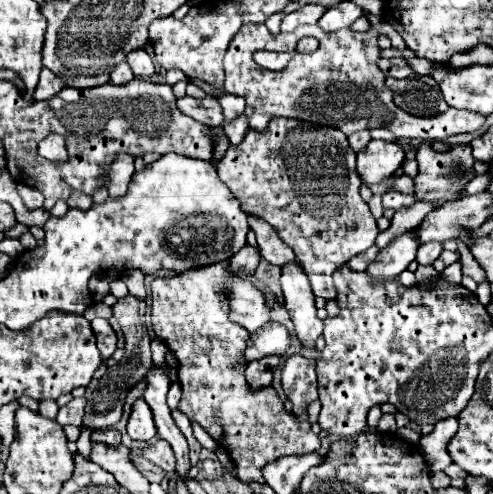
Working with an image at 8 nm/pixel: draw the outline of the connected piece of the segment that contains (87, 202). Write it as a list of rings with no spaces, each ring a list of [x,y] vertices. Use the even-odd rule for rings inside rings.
[[[72,192],[70,198],[66,200],[66,204],[68,204],[68,206],[78,206],[78,208],[82,208],[82,210],[88,210],[88,208],[92,206],[92,196],[88,196],[88,194],[84,194],[84,192]]]

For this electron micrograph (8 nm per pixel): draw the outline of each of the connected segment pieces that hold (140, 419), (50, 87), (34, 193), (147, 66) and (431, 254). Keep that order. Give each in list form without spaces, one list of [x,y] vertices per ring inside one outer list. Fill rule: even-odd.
[[[144,400],[134,402],[132,416],[128,420],[128,434],[132,440],[140,440],[140,442],[150,442],[156,436],[152,412]]]
[[[42,68],[40,82],[38,82],[36,90],[34,90],[34,98],[36,100],[48,100],[50,96],[58,94],[62,88],[64,88],[64,82],[56,74],[52,74],[48,68]]]
[[[18,184],[18,192],[20,192],[24,204],[26,204],[30,210],[40,208],[40,206],[44,204],[44,196],[42,196],[36,188],[30,188],[30,186],[26,186],[26,184]]]
[[[136,50],[136,52],[130,52],[128,54],[128,64],[132,68],[132,72],[136,76],[142,76],[142,78],[148,78],[154,74],[154,62],[150,58],[150,54],[146,50]]]
[[[428,242],[426,246],[418,248],[416,262],[418,264],[432,264],[440,254],[442,254],[442,244],[440,242]]]

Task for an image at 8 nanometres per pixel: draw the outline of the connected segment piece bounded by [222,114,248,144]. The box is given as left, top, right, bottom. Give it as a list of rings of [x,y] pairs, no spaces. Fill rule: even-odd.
[[[242,114],[238,120],[234,120],[232,124],[222,126],[222,128],[224,128],[226,136],[230,138],[230,144],[240,144],[244,140],[246,132],[248,132],[248,120],[244,120],[244,114]]]

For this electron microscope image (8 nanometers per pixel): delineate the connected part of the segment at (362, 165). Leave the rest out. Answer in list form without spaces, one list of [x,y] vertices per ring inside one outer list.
[[[370,140],[358,154],[358,172],[364,184],[378,184],[388,180],[404,162],[406,152],[400,142]]]

